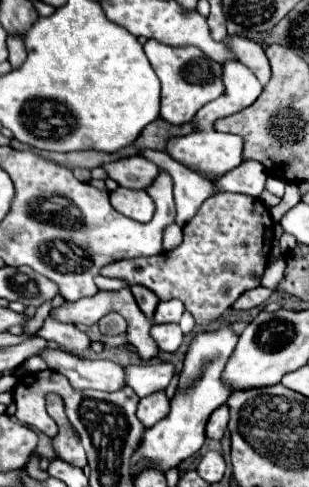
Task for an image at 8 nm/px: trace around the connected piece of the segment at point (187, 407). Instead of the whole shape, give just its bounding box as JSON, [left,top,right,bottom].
[134,323,238,471]

